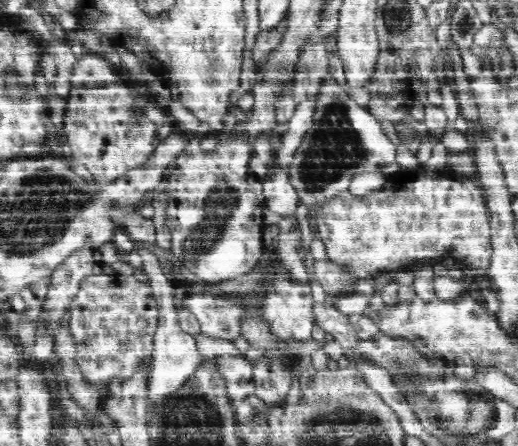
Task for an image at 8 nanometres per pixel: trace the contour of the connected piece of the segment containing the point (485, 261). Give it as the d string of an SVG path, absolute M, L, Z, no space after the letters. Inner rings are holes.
M424 175L414 181L406 181L400 187L394 187L388 183L384 191L366 195L366 197L354 197L346 191L346 193L340 193L338 197L332 197L318 209L316 216L318 231L322 241L326 243L328 257L334 261L349 264L362 283L368 283L369 277L372 277L376 271L408 268L408 265L416 259L437 263L443 254L453 250L462 265L488 270L493 261L490 214L478 185L476 181L462 183L448 177Z

